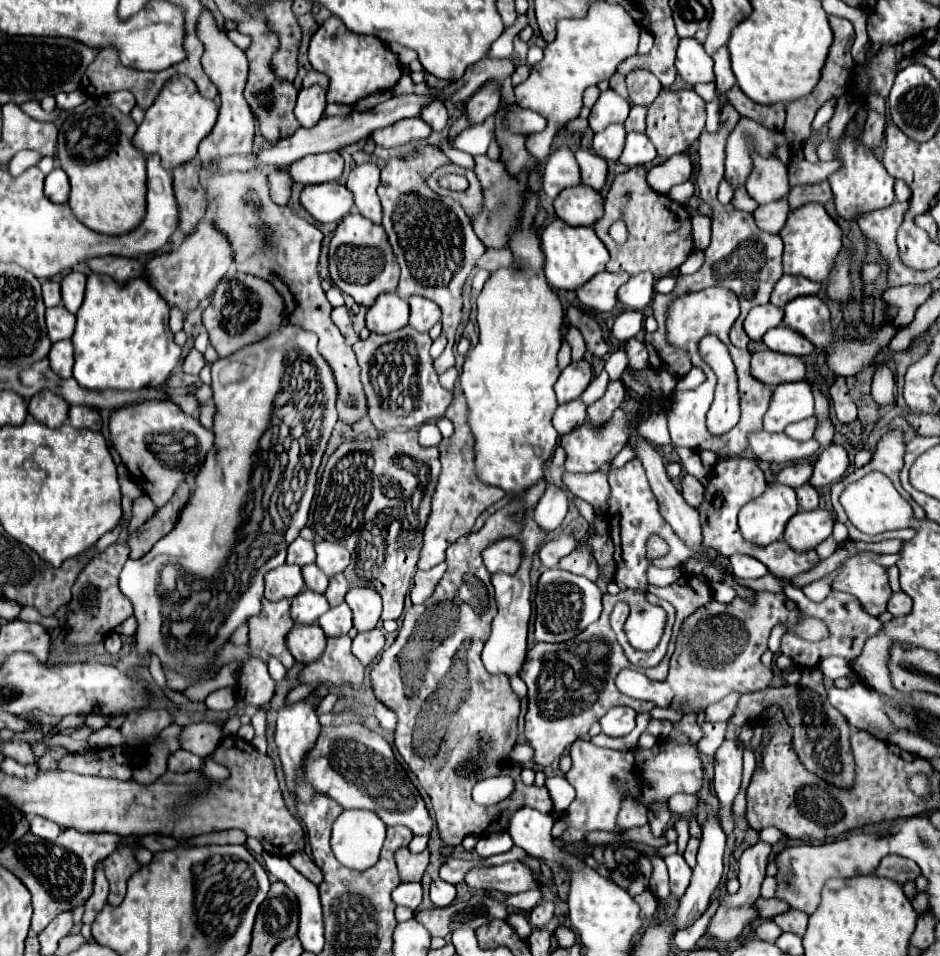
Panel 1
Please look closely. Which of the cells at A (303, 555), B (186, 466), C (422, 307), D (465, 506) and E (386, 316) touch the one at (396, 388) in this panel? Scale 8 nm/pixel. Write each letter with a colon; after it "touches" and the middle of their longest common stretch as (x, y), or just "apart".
A: apart
B: apart
C: touches (417, 329)
D: touches (449, 403)
E: touches (390, 332)

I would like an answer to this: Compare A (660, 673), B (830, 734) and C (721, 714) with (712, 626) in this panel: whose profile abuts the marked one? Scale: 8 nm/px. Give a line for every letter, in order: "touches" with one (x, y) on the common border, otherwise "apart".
A: touches (652, 678)
B: touches (756, 690)
C: touches (722, 698)

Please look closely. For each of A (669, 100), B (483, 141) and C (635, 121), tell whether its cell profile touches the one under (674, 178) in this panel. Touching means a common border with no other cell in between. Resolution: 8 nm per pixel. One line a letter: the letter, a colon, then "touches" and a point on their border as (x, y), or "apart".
A: touches (676, 153)
B: apart
C: apart

